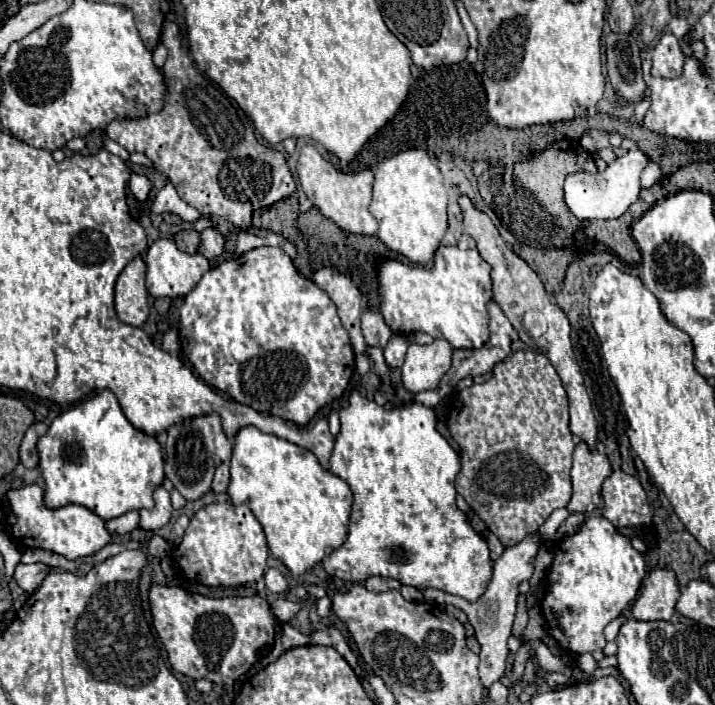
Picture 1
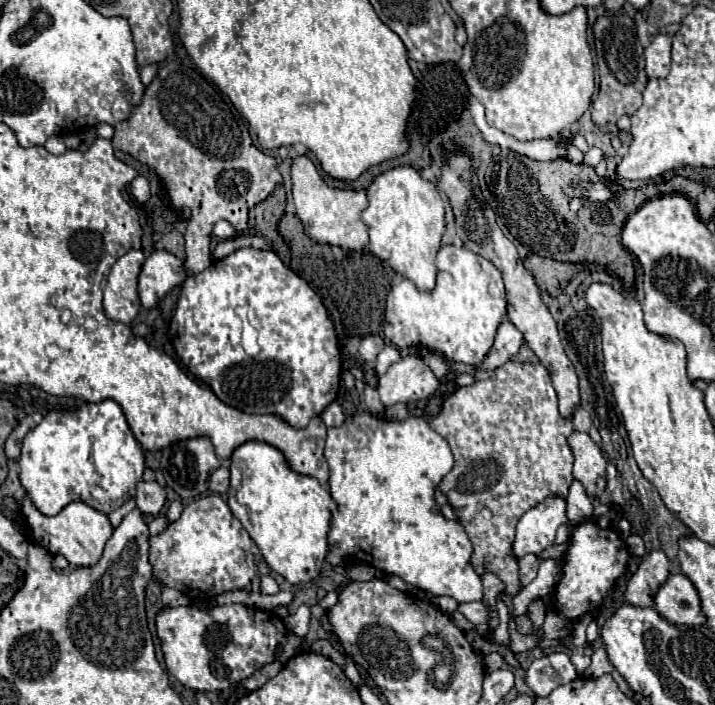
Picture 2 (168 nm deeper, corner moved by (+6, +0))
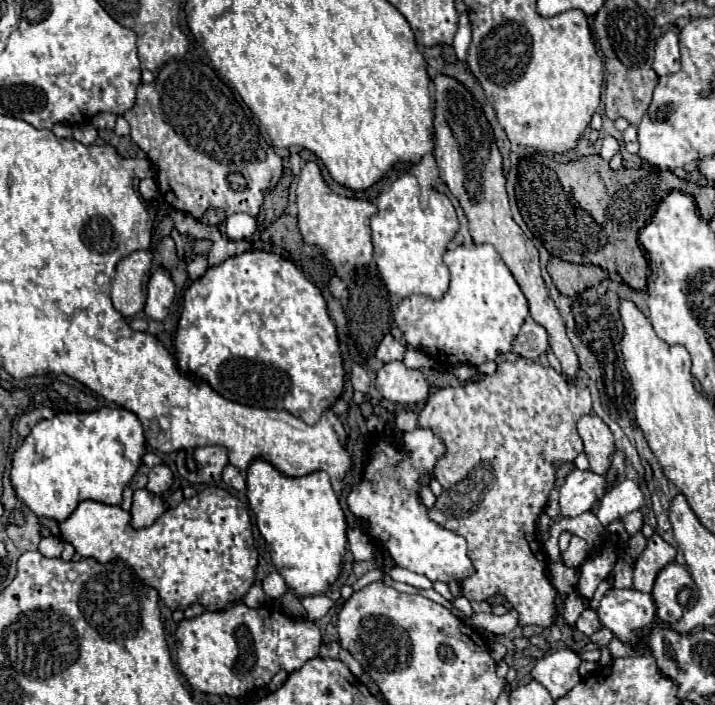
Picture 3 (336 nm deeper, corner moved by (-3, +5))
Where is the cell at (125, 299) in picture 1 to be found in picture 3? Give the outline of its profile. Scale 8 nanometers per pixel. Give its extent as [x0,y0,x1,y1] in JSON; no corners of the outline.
[112,250,152,318]

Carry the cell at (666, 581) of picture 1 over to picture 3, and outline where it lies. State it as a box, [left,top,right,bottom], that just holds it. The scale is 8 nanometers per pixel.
[634,536,676,592]

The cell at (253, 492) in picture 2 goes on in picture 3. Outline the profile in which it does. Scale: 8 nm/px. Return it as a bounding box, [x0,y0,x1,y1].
[246,460,346,596]

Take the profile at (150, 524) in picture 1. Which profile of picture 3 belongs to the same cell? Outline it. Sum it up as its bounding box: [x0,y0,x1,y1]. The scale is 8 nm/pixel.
[148,464,172,494]

